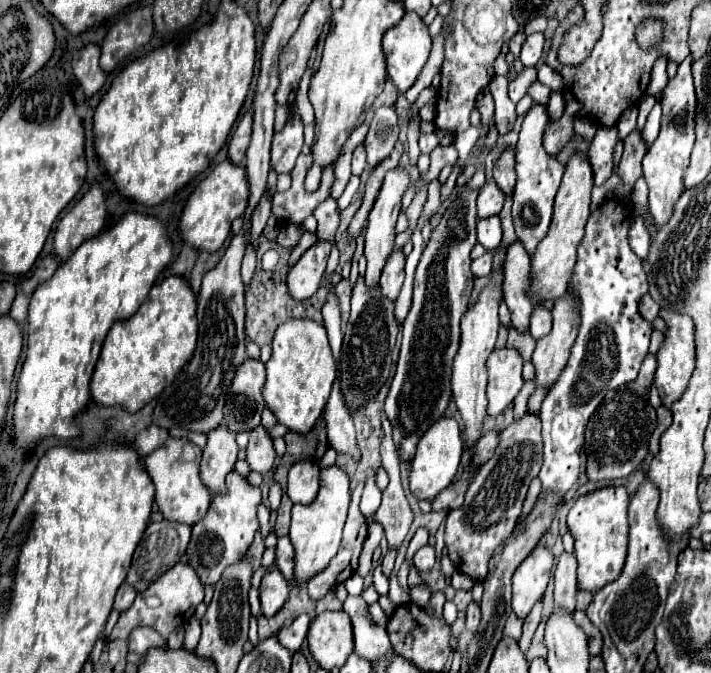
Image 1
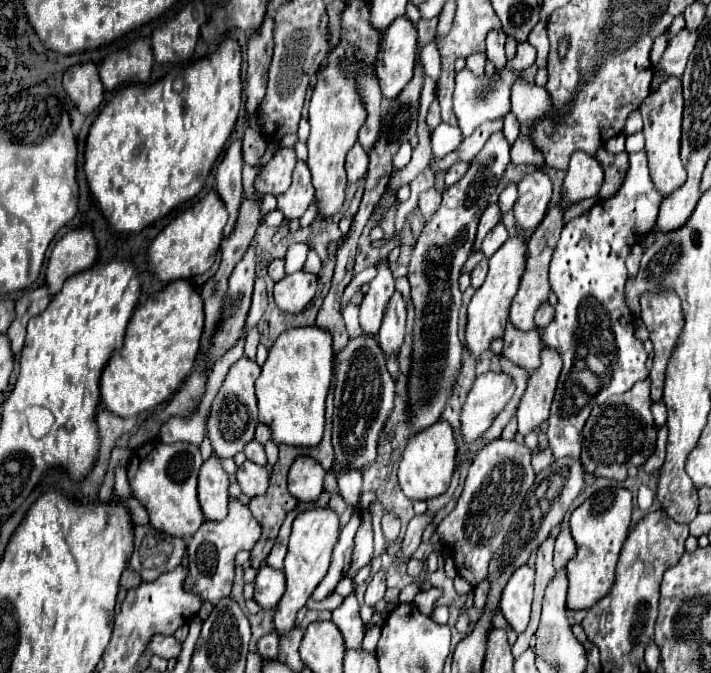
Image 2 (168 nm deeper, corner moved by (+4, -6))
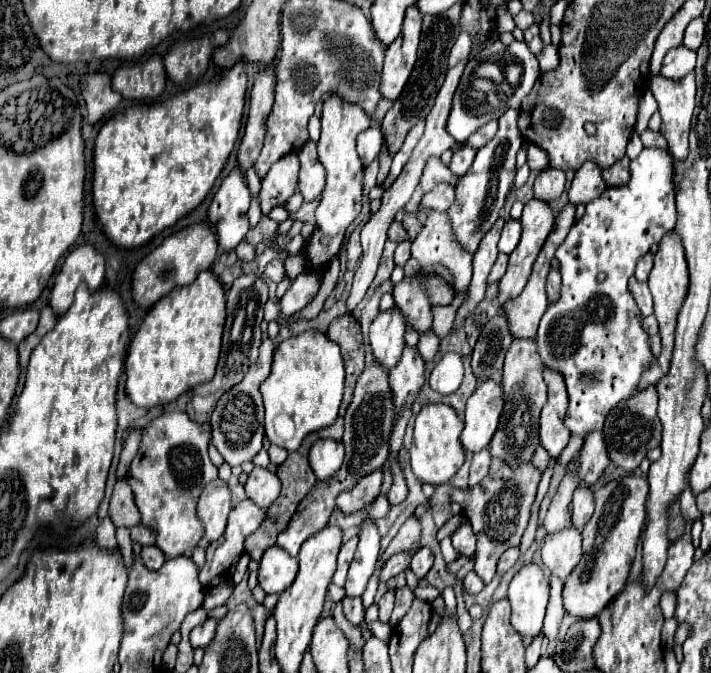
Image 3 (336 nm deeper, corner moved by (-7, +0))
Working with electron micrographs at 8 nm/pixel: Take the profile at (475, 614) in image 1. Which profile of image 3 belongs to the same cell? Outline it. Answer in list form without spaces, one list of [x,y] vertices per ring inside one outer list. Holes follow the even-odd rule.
[[[512,548],[512,550],[506,550],[502,556],[500,556],[500,560],[498,560],[498,572],[500,574],[506,574],[514,564],[516,564],[516,560],[518,560],[518,548]]]

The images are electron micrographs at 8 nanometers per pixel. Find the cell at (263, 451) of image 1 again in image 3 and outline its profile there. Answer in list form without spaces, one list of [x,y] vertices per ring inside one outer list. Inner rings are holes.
[[[254,468],[248,474],[244,488],[250,500],[254,500],[262,508],[268,508],[280,494],[280,480],[276,472],[270,472],[268,468]]]

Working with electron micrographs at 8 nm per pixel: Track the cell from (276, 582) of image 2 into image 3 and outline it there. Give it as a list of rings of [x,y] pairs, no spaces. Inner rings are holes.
[[[270,548],[260,560],[258,584],[266,594],[282,594],[290,588],[298,574],[298,560],[288,556],[282,548]]]

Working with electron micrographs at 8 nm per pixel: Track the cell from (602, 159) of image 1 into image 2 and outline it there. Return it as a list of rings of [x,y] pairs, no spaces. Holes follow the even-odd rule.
[[[573,152],[561,190],[561,208],[569,208],[585,198],[595,198],[603,184],[601,164],[587,152]]]

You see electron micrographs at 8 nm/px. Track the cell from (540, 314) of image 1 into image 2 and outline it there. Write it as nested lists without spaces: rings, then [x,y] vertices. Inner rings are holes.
[[[543,302],[535,314],[535,326],[547,326],[551,320],[553,320],[553,306],[549,302]]]

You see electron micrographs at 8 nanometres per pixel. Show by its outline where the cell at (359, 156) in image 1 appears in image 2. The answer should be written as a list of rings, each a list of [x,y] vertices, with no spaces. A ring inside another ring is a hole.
[[[357,142],[349,154],[347,154],[347,162],[345,162],[345,170],[347,170],[347,178],[349,184],[357,182],[359,178],[363,178],[367,174],[367,164],[369,164],[369,156],[367,150]]]

